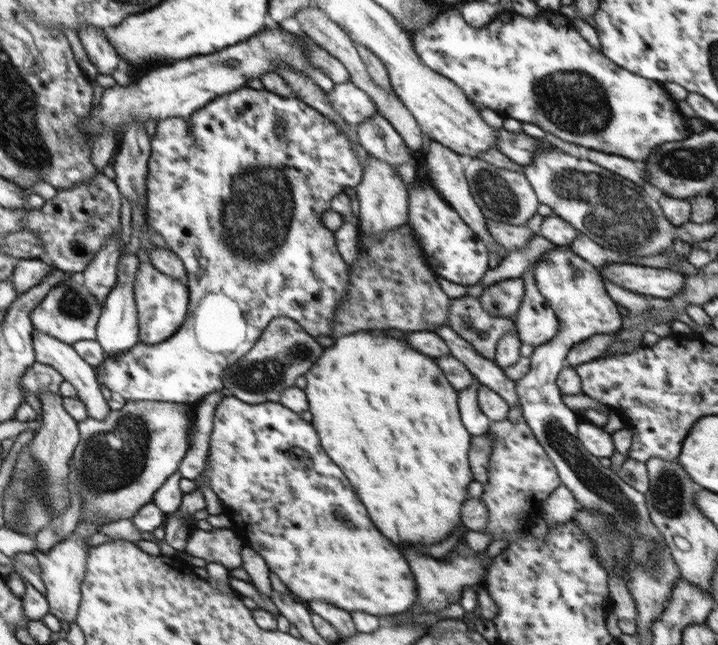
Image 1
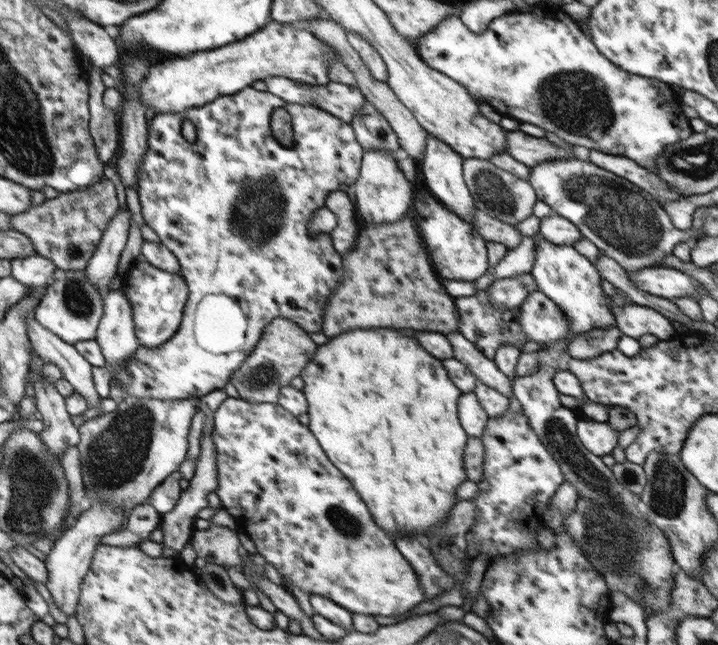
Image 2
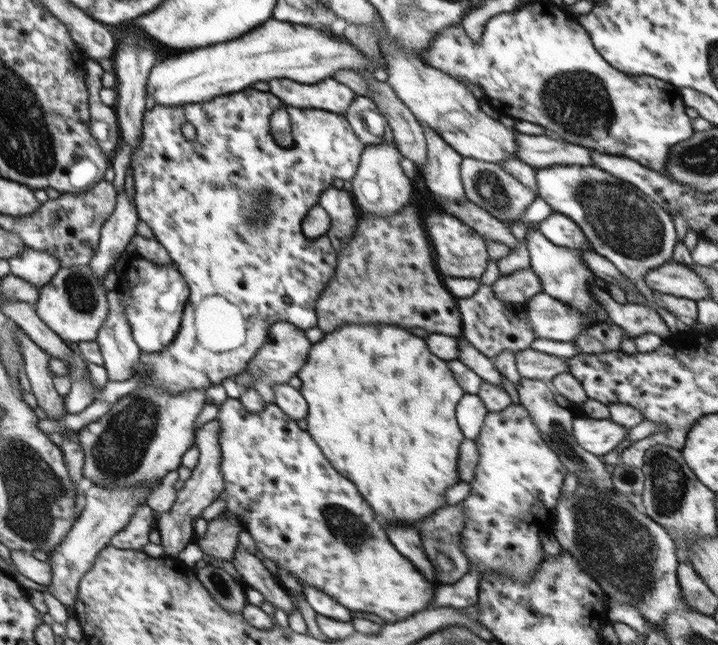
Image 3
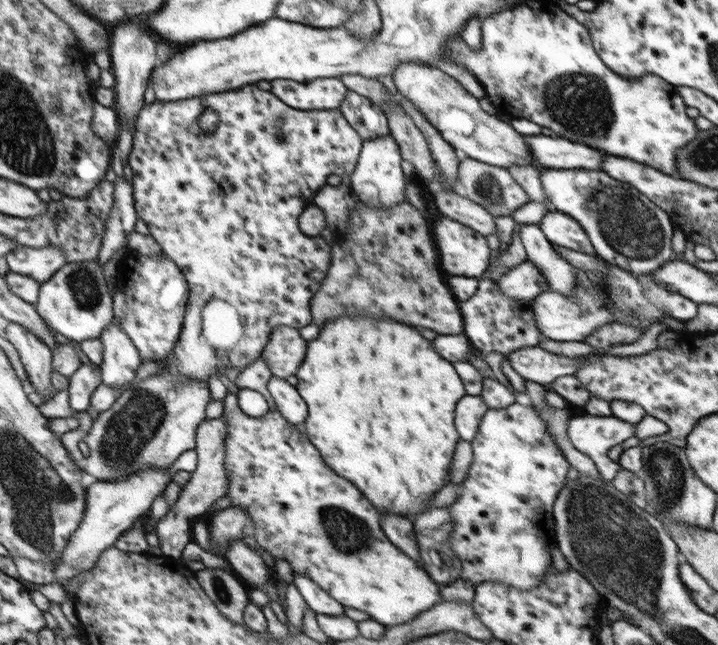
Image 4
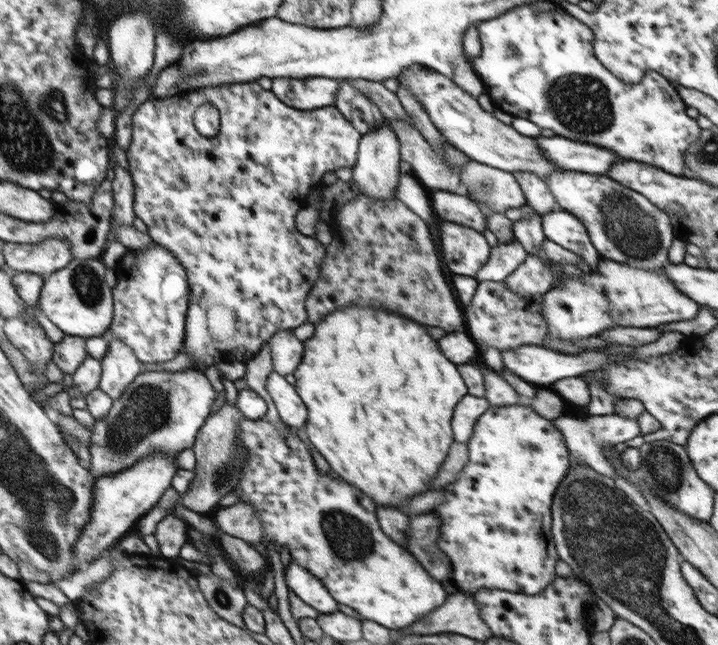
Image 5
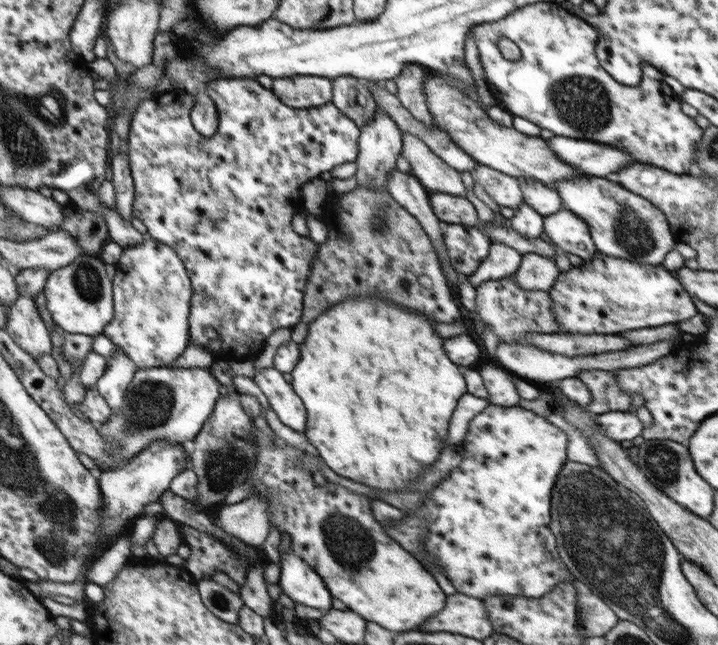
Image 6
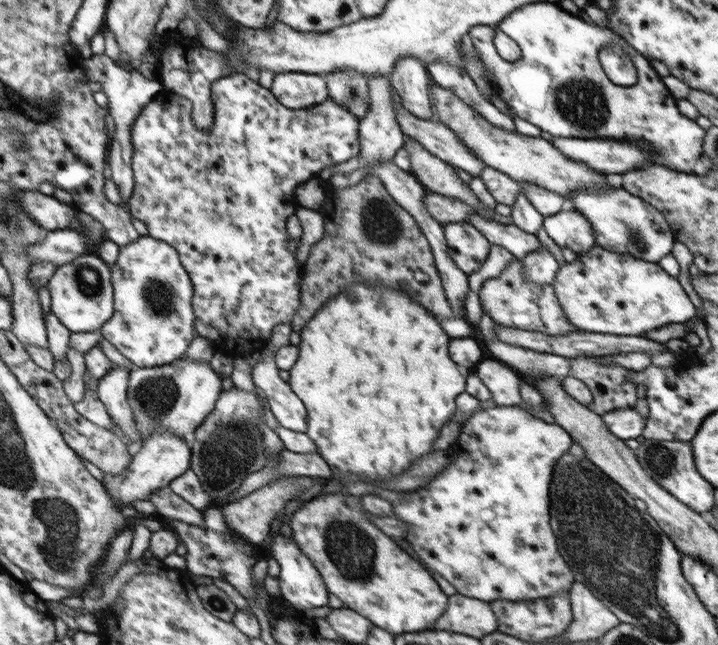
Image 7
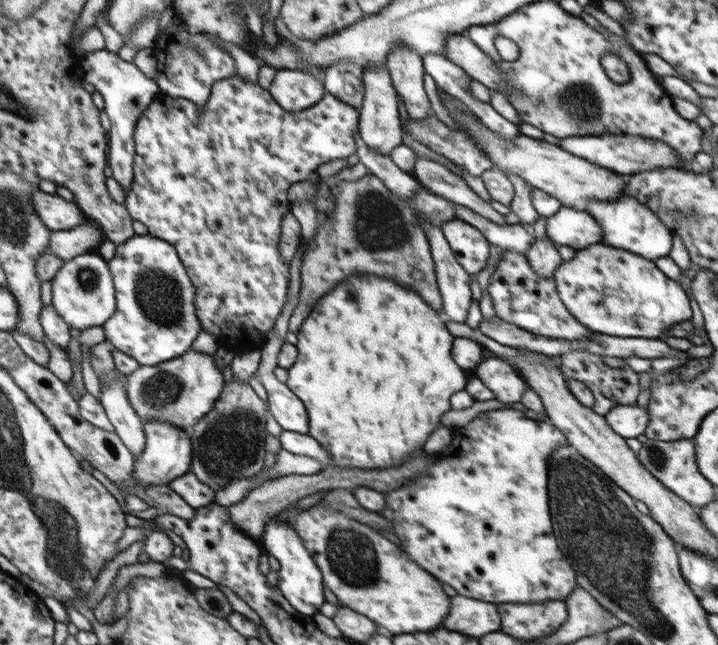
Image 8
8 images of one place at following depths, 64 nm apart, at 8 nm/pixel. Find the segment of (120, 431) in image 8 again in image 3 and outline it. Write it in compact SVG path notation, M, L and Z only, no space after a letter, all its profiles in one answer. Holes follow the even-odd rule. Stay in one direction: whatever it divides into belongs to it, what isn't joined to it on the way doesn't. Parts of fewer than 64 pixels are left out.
M117 291L108 295L108 300L110 301L110 315L107 316L106 322L100 328L95 341L99 344L104 361L103 366L108 372L109 380L127 381L135 374L134 367L138 362L141 350L132 336L130 323Z

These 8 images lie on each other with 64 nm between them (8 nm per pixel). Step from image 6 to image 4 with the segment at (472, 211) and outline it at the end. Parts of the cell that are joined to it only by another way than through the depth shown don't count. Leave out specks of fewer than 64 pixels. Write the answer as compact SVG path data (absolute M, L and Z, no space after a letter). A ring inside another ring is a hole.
M433 190L433 193L438 210L446 218L464 224L485 237L489 234L497 234L498 230L496 230L493 215L482 208L482 205L468 200L462 192Z

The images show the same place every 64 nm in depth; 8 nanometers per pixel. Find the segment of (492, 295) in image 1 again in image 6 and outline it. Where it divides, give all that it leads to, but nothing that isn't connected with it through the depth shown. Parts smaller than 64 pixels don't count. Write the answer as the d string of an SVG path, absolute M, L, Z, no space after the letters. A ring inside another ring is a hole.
M528 253L513 274L515 283L524 290L550 290L561 271L551 258Z

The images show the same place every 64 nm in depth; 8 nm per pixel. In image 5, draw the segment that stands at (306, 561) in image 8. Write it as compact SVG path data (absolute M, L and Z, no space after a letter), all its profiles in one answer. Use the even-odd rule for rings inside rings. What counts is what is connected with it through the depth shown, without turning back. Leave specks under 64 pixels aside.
M291 561L284 567L287 588L293 590L306 604L319 613L330 614L338 610L338 603L326 587L312 573Z

